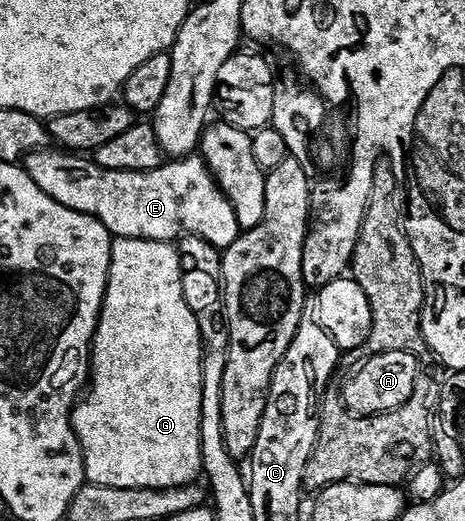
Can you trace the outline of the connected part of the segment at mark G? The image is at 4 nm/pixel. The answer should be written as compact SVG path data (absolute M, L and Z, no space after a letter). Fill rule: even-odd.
M113 237L113 246L109 252L109 260L111 268L109 271L109 281L105 284L105 297L101 301L102 313L97 317L97 330L93 333L93 344L91 346L91 372L88 379L87 388L84 390L83 396L74 404L73 407L73 430L77 436L77 442L81 448L82 465L85 468L85 479L90 485L106 485L107 487L155 487L162 489L163 487L171 487L172 485L182 484L183 479L193 479L202 472L200 461L199 447L199 391L201 390L201 336L199 335L199 323L197 316L191 311L191 307L187 307L187 303L183 299L183 287L181 286L181 264L177 258L176 248L170 242L158 241L156 243L143 243L140 237Z

